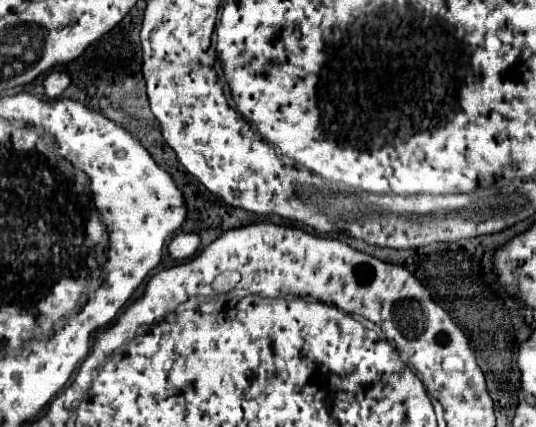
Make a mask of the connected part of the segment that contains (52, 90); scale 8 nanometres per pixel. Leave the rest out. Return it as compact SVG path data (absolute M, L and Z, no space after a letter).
M51 72L45 82L43 82L43 88L45 88L45 94L49 98L59 98L61 92L71 84L71 76L67 72Z

